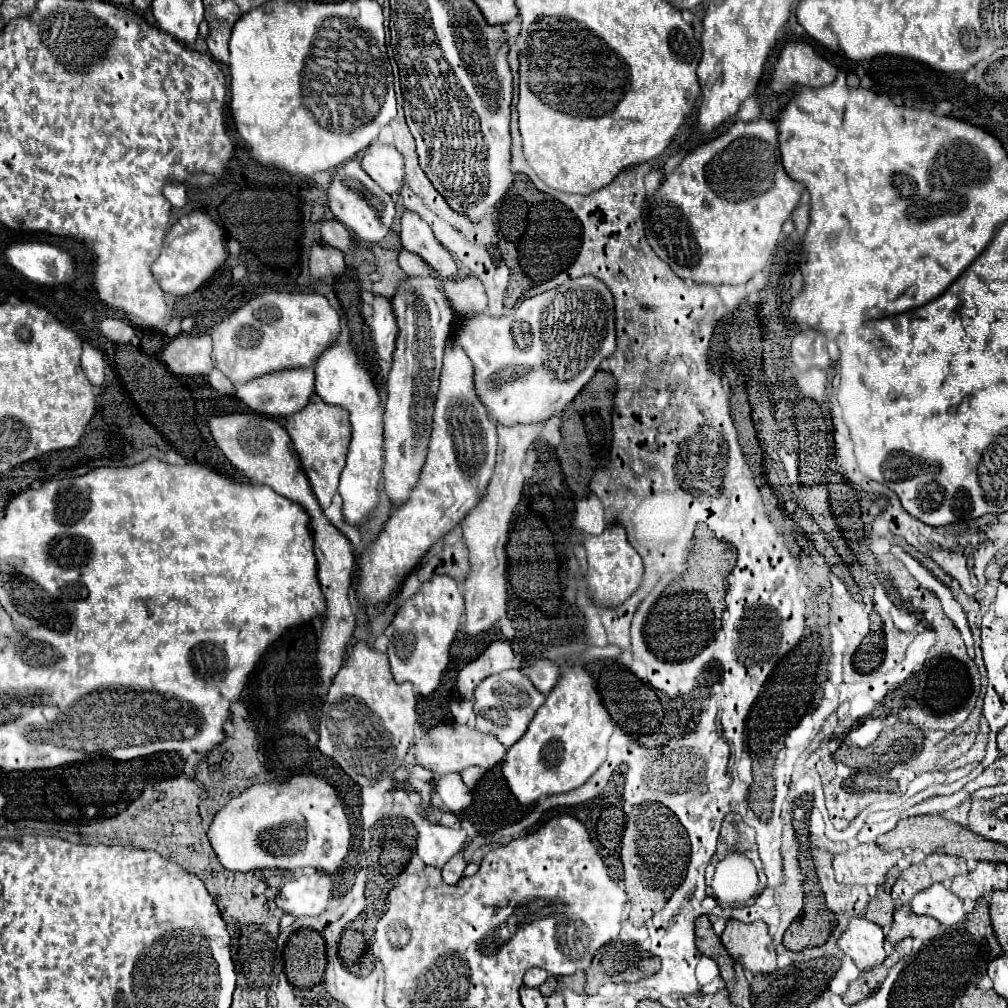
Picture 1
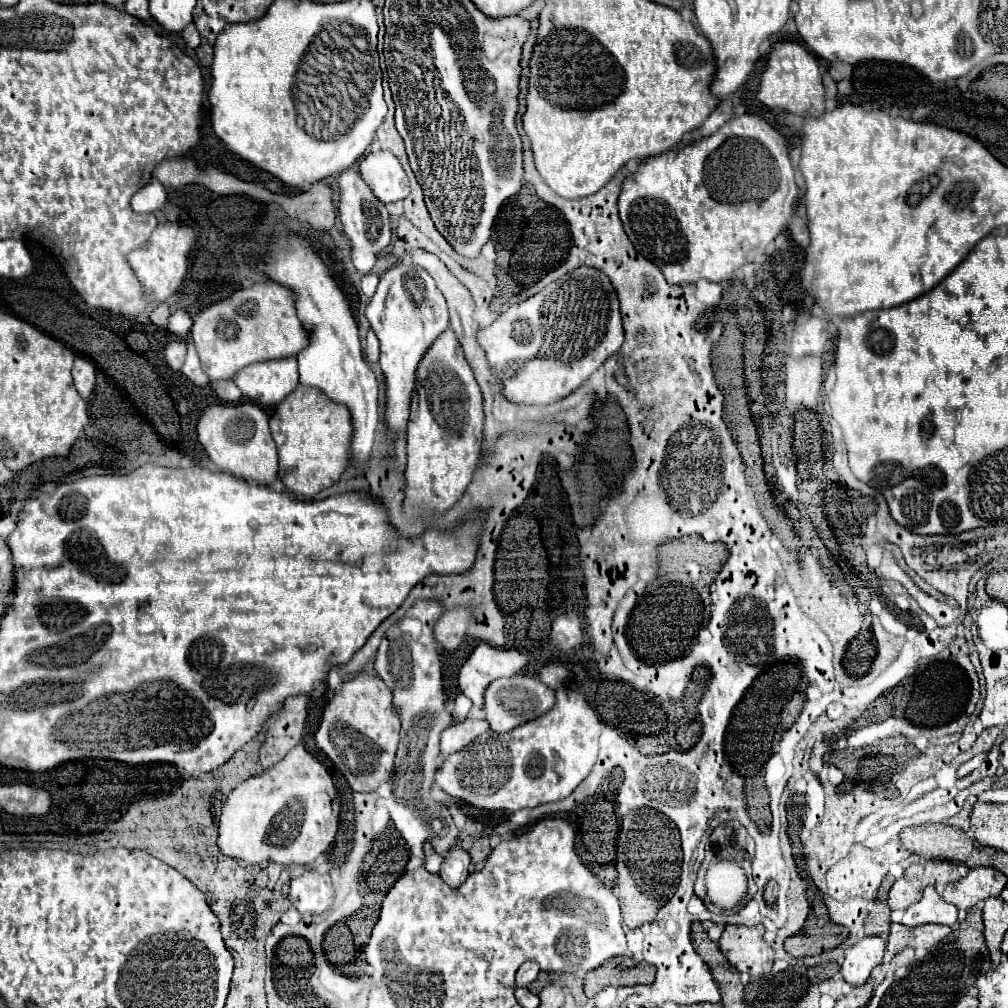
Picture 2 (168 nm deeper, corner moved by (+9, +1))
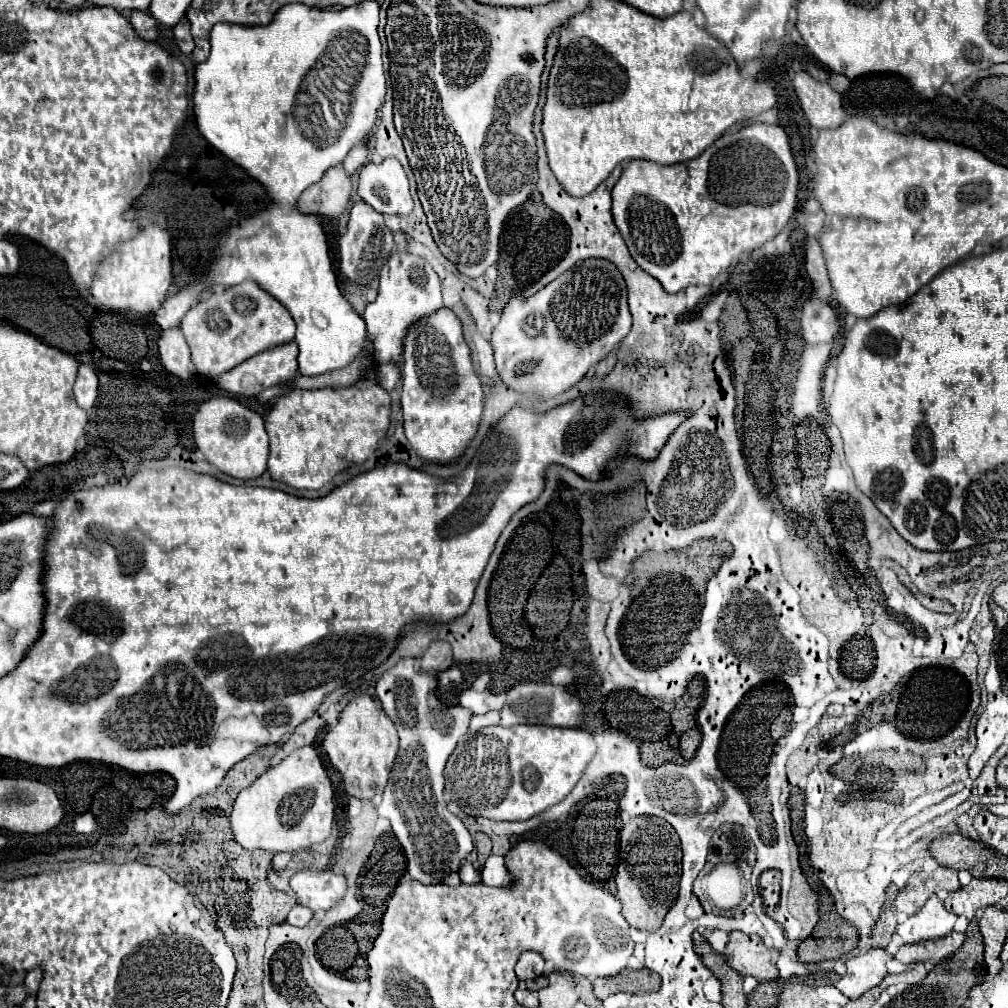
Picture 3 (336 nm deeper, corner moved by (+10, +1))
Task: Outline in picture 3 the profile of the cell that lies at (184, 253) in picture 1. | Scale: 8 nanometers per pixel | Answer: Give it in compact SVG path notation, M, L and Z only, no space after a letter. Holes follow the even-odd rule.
M147 224L137 238L119 244L117 250L99 264L91 292L103 306L151 314L159 310L171 282L171 234L157 224Z

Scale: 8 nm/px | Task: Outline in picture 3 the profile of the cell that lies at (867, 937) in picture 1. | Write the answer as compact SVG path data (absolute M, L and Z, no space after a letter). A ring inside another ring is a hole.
M871 948L863 954L857 954L847 960L847 972L841 976L841 980L835 984L847 998L861 996L869 988L877 986L885 974L887 966L885 960L889 958L889 952L885 948Z

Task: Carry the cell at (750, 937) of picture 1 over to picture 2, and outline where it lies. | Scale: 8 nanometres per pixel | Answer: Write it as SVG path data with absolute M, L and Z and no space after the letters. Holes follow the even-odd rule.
M726 926L718 946L738 972L766 976L774 964L774 950L762 936L764 926Z

